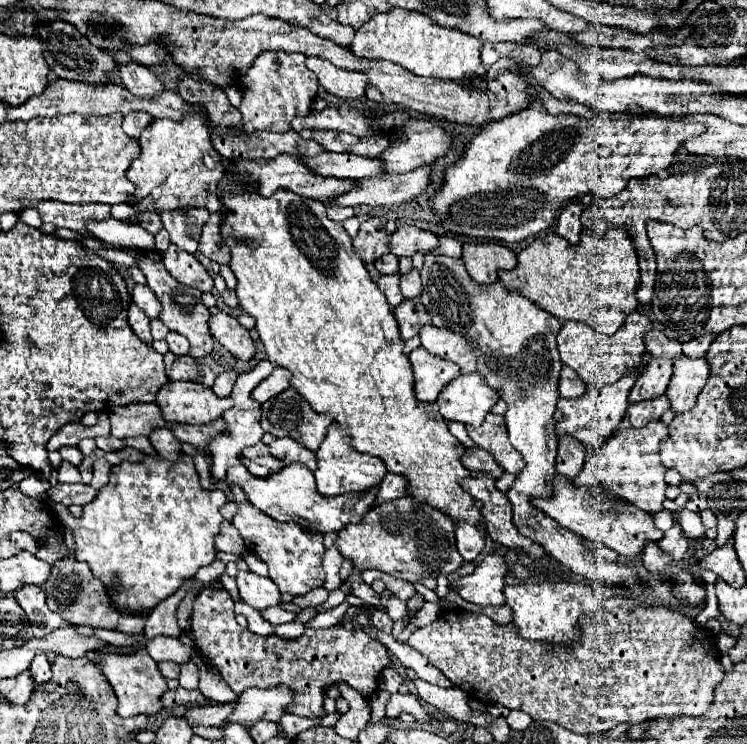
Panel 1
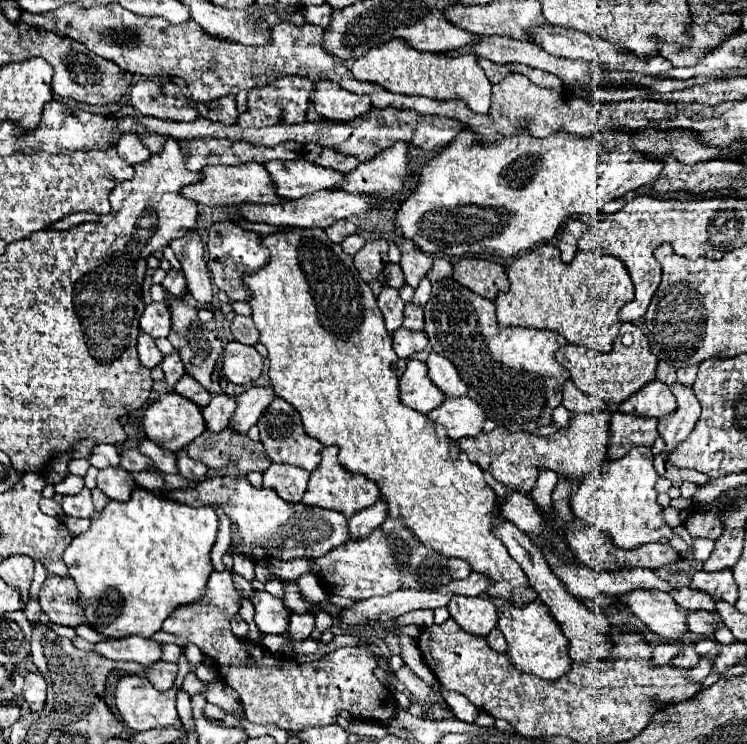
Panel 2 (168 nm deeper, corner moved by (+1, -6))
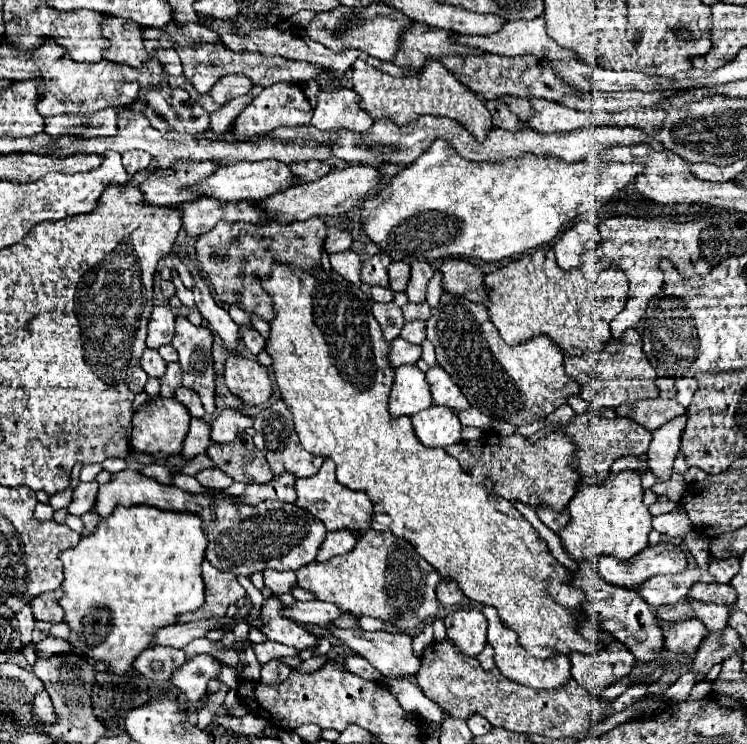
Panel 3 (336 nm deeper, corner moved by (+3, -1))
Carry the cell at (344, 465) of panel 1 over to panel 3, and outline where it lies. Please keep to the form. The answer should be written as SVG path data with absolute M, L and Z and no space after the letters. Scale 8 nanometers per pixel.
M325 460L321 470L315 476L309 478L299 478L295 482L297 490L297 506L313 514L317 520L325 524L327 530L351 530L357 536L365 534L371 528L371 516L373 516L373 506L371 500L365 492L353 492L345 486L341 486L335 480L335 464L331 460Z

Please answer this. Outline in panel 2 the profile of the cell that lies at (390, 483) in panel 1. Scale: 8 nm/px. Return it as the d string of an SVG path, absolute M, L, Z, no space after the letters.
M381 497L375 505L371 505L369 509L361 509L349 519L349 537L351 539L367 537L385 519L387 519L387 501L383 501Z

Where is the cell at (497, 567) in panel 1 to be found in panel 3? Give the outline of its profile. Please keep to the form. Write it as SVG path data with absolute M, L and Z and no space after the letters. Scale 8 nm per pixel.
M457 608L445 618L447 638L459 648L463 656L477 656L485 648L485 618L481 610Z

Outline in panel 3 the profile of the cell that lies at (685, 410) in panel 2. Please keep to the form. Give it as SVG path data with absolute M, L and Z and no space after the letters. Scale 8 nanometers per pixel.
M679 416L677 420L671 420L665 428L653 432L653 440L647 450L647 462L649 462L649 470L657 476L657 482L667 482L673 474L671 468L679 452L685 420L687 416Z

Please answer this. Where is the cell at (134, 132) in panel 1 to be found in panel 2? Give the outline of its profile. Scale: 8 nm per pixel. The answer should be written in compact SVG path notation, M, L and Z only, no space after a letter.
M125 133L119 143L117 143L117 153L119 157L123 157L129 165L137 165L141 161L147 161L147 157L151 155L147 145L143 143L143 139L135 133Z

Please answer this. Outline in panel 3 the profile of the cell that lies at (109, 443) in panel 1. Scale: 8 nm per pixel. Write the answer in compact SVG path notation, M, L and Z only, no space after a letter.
M161 464L145 466L143 474L149 476L149 478L153 478L153 480L157 480L157 482L161 482L161 484L173 484L173 480L171 480L171 472L169 472L165 466L161 466Z

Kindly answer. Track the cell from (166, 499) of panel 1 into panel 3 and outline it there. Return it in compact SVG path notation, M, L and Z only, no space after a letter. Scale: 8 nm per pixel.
M117 506L111 516L107 516L105 520L99 522L97 530L95 530L91 536L85 536L85 538L79 542L79 546L61 552L61 562L63 562L65 580L63 580L63 584L61 584L63 596L59 598L59 606L61 606L63 612L65 612L63 622L67 622L69 628L71 628L71 634L69 634L71 654L89 658L89 660L93 660L93 662L103 662L111 674L127 674L127 672L133 668L135 658L137 658L143 650L147 650L147 648L153 646L153 636L155 636L155 632L157 632L159 628L169 626L169 624L177 624L181 614L191 612L191 610L197 610L197 608L203 606L203 602L205 602L203 590L205 590L205 588L203 588L203 578L201 578L201 562L203 562L203 558L205 558L205 548L207 548L207 536L203 534L203 524L201 524L201 518L199 518L199 516L185 514L185 512L177 512L177 514L175 514L175 512L165 512L165 510L157 510L157 508L149 508L149 506L131 506L131 508Z

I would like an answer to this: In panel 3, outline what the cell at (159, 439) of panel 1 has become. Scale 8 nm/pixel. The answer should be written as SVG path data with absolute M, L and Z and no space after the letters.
M211 468L211 470L201 470L197 476L195 476L205 488L213 488L213 490L225 490L233 484L233 480L221 472L219 468Z

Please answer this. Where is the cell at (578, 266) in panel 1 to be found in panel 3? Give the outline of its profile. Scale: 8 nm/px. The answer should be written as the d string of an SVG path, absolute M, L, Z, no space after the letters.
M543 248L487 274L485 288L489 294L489 320L507 344L523 344L535 336L547 336L567 356L601 352L611 338L609 322L627 302L625 274L619 268L607 268L595 284L587 286L581 270L563 272L555 262L555 254Z

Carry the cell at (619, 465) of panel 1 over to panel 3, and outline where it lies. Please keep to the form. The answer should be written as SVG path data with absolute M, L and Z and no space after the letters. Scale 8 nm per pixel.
M631 470L619 472L617 476L609 476L607 484L601 486L601 488L587 486L585 490L577 490L575 496L571 498L569 506L567 506L567 512L571 516L571 522L569 522L569 526L565 526L559 532L559 538L563 542L565 552L577 562L591 560L591 558L597 558L597 556L615 556L619 560L629 560L635 554L639 554L643 548L649 546L647 536L651 532L651 514L649 514L647 506L643 504L641 478L639 478L639 474L635 474Z

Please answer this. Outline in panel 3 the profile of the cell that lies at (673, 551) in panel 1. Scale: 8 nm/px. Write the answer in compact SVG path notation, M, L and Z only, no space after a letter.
M685 600L685 602L693 606L693 610L697 612L697 618L709 630L723 630L723 628L729 626L731 610L727 606L719 606L719 604L695 604L693 600Z

